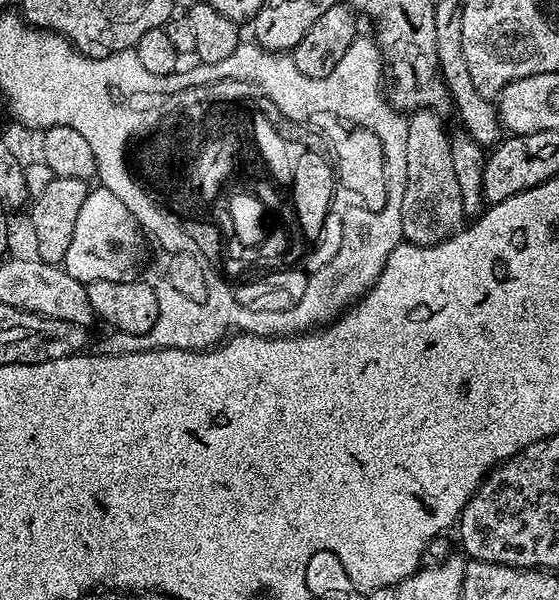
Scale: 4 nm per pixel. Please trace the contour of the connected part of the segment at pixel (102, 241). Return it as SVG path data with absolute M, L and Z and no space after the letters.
M104 187L90 188L79 219L75 219L75 235L71 235L71 247L67 247L63 267L67 275L79 279L85 286L96 281L130 280L141 257L141 236L141 226L118 196Z

